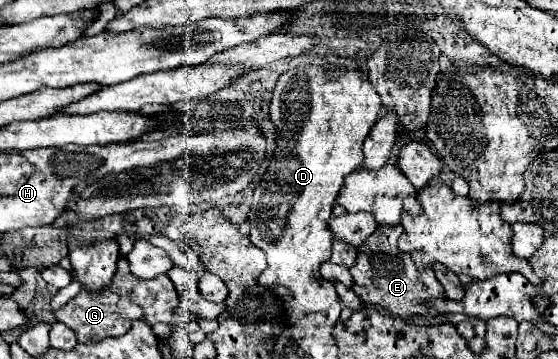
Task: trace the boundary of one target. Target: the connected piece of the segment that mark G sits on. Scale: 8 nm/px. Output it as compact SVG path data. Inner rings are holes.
M121 257L117 261L117 271L113 275L113 281L107 285L107 289L101 291L89 291L81 289L77 297L69 299L67 305L61 309L55 309L53 315L57 321L65 323L77 333L79 343L89 341L101 341L105 337L119 337L129 331L129 325L137 319L143 319L147 325L155 323L191 323L199 322L200 318L189 312L176 314L173 309L179 305L179 293L175 283L167 277L155 277L155 279L139 279L129 271L129 261Z

